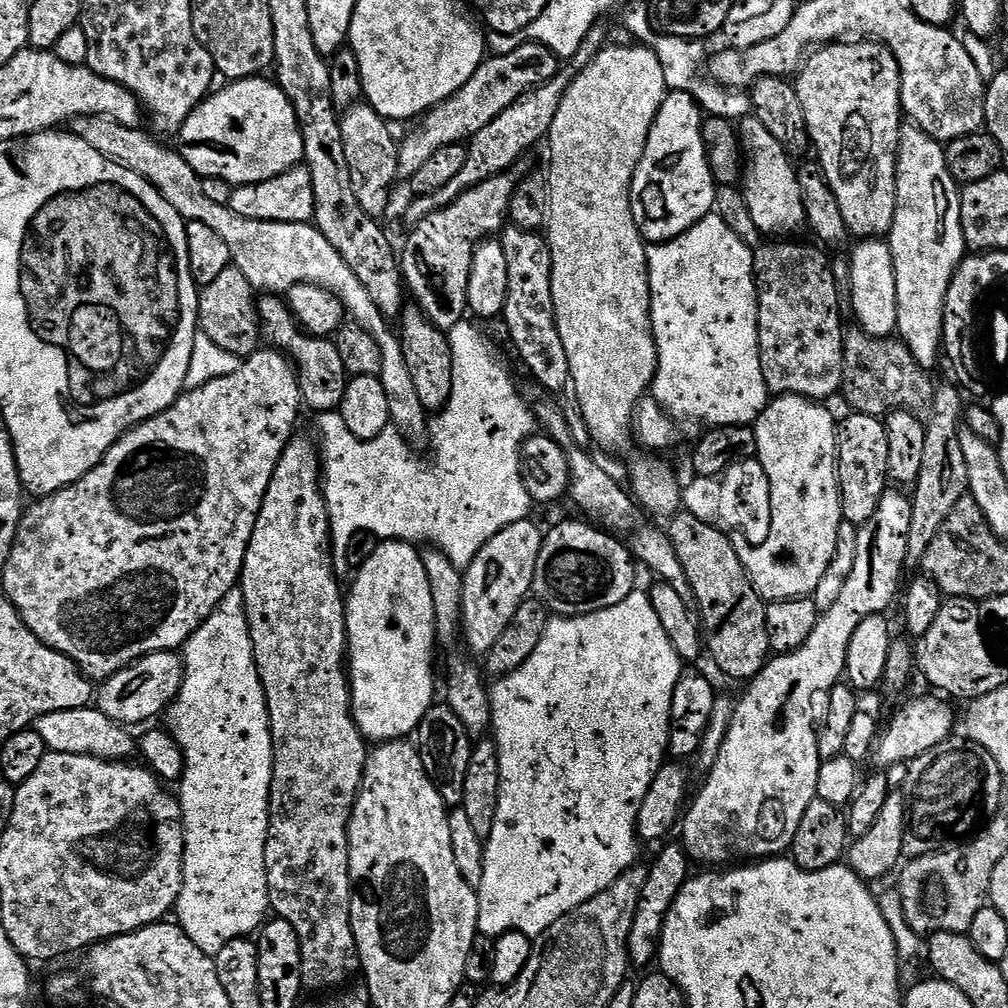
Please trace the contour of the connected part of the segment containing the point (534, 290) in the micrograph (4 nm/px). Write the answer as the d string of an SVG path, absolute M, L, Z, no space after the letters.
M508 226L499 237L500 245L506 254L506 306L502 321L508 327L508 336L516 347L522 363L528 372L544 388L552 392L567 389L570 384L566 346L558 334L554 298L552 297L552 250L543 235L535 231Z

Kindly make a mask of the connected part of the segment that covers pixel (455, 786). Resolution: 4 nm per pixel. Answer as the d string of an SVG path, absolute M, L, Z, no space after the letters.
M440 702L426 713L416 728L415 735L428 736L418 744L420 761L431 778L432 784L438 790L442 802L449 809L456 810L463 805L464 791L466 790L466 770L470 770L470 758L474 747L474 740L464 731L462 722L447 703Z

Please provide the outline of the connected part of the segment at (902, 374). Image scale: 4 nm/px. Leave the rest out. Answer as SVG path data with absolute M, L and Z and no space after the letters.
M862 330L845 331L844 334L844 386L842 396L848 399L853 413L861 412L867 416L887 417L889 412L923 413L929 407L934 395L934 384L927 380L925 369L920 367L910 350L899 338L877 338L868 336Z

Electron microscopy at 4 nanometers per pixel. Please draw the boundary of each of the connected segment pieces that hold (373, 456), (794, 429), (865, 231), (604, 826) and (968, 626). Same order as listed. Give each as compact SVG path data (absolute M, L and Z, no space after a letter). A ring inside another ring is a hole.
M467 319L460 320L453 328L446 332L448 345L452 351L452 373L454 382L452 383L452 393L448 399L448 405L440 409L436 420L431 421L430 436L432 432L432 464L420 464L418 457L412 453L413 445L395 427L385 428L384 435L369 440L360 440L350 430L346 430L346 422L340 417L339 411L319 413L320 436L324 439L324 448L322 444L322 491L324 501L328 507L328 523L330 525L330 540L333 545L343 545L345 541L353 538L356 532L369 532L381 541L385 540L403 540L405 542L421 542L425 540L428 546L431 546L437 552L444 552L446 558L461 570L468 567L469 562L478 555L482 546L494 538L506 526L510 526L519 520L529 519L531 508L534 508L534 502L524 485L524 474L522 471L522 453L524 443L531 439L538 428L538 416L535 411L528 409L526 401L520 397L520 392L516 389L516 380L512 377L512 372L499 360L500 352L475 328L468 324Z
M801 396L775 397L756 419L756 456L770 482L770 506L772 525L768 544L762 543L764 552L748 552L740 548L737 552L744 569L748 571L756 593L765 602L796 600L811 597L822 574L835 556L835 542L838 539L838 526L844 520L844 510L840 506L840 481L836 466L837 421L820 402L804 400Z
M879 42L827 43L817 47L802 71L795 77L794 87L798 102L802 104L802 114L808 127L811 147L816 148L818 167L824 173L826 182L832 188L834 198L842 210L849 233L860 240L884 238L891 233L896 213L896 152L900 148L902 109L900 107L900 67L890 49ZM844 126L864 126L868 132L868 148L858 160L854 178L842 178L842 154L844 150Z
M633 590L626 598L622 598L622 602L618 602L618 606L610 606L594 614L549 619L546 634L542 634L542 642L538 642L538 650L534 650L534 654L526 658L517 672L497 679L491 685L491 731L496 741L496 753L500 755L500 797L493 832L484 846L484 873L478 889L479 935L495 938L514 931L526 934L529 938L543 937L547 928L554 926L558 918L582 907L590 898L611 888L615 880L620 879L635 865L632 863L636 860L640 807L666 760L672 727L672 695L682 671L681 658L658 620L649 593L640 591Z
M949 596L941 603L934 622L930 622L930 630L919 637L918 647L914 652L915 659L918 661L919 671L924 671L925 678L937 688L937 693L945 692L940 694L945 697L957 696L960 700L971 702L1005 684L1004 668L992 657L980 624L982 625L982 617L977 601Z

